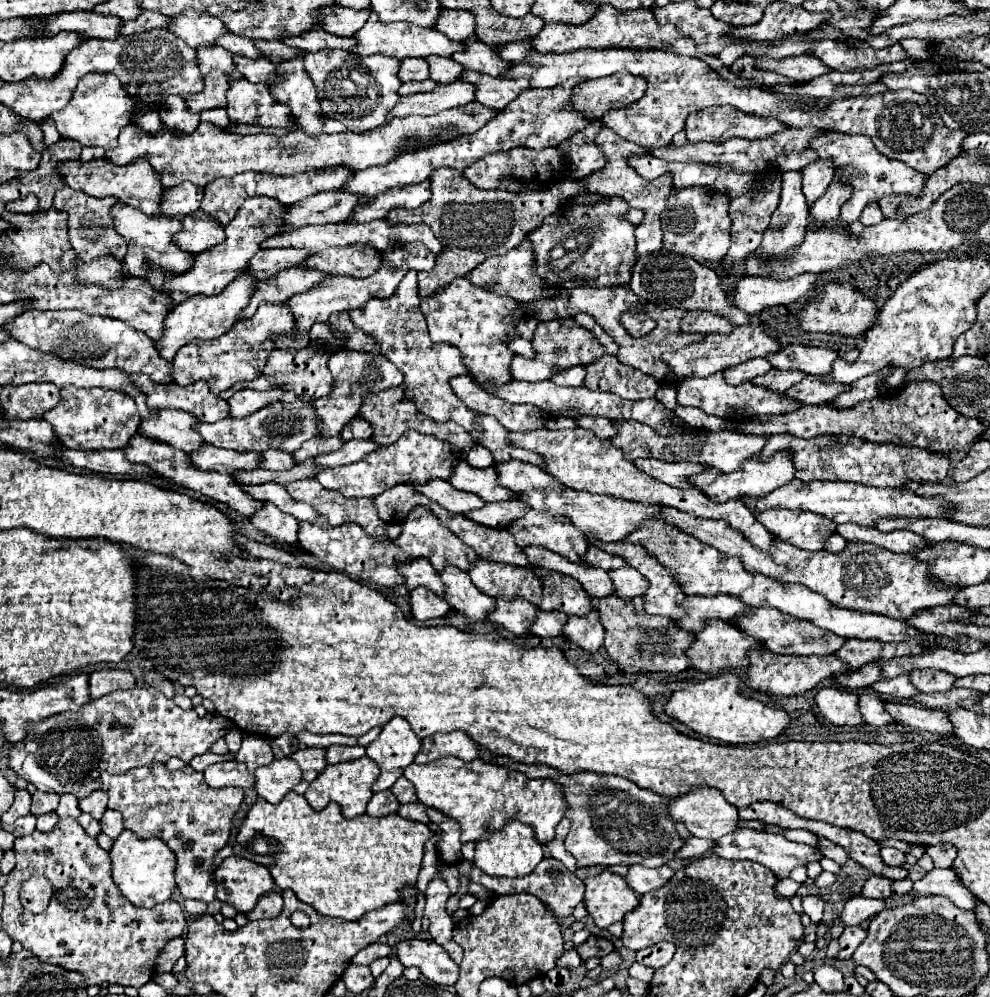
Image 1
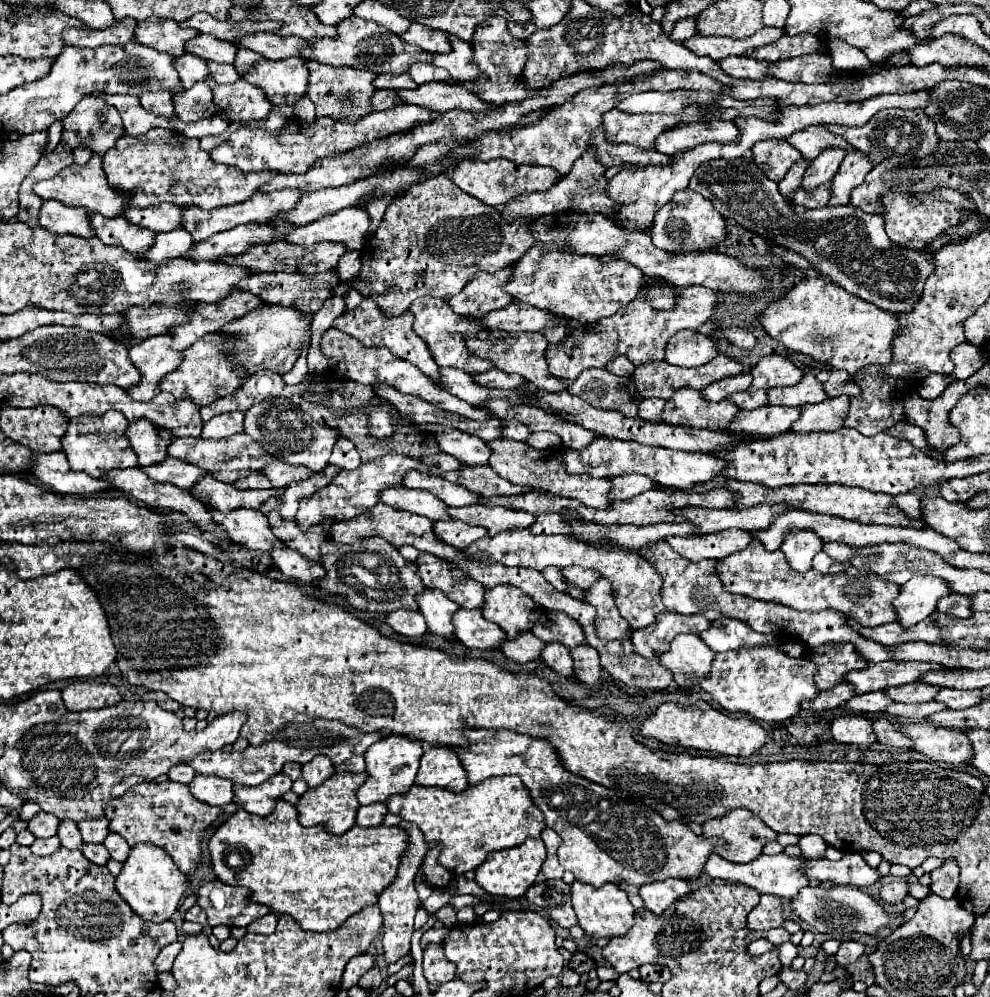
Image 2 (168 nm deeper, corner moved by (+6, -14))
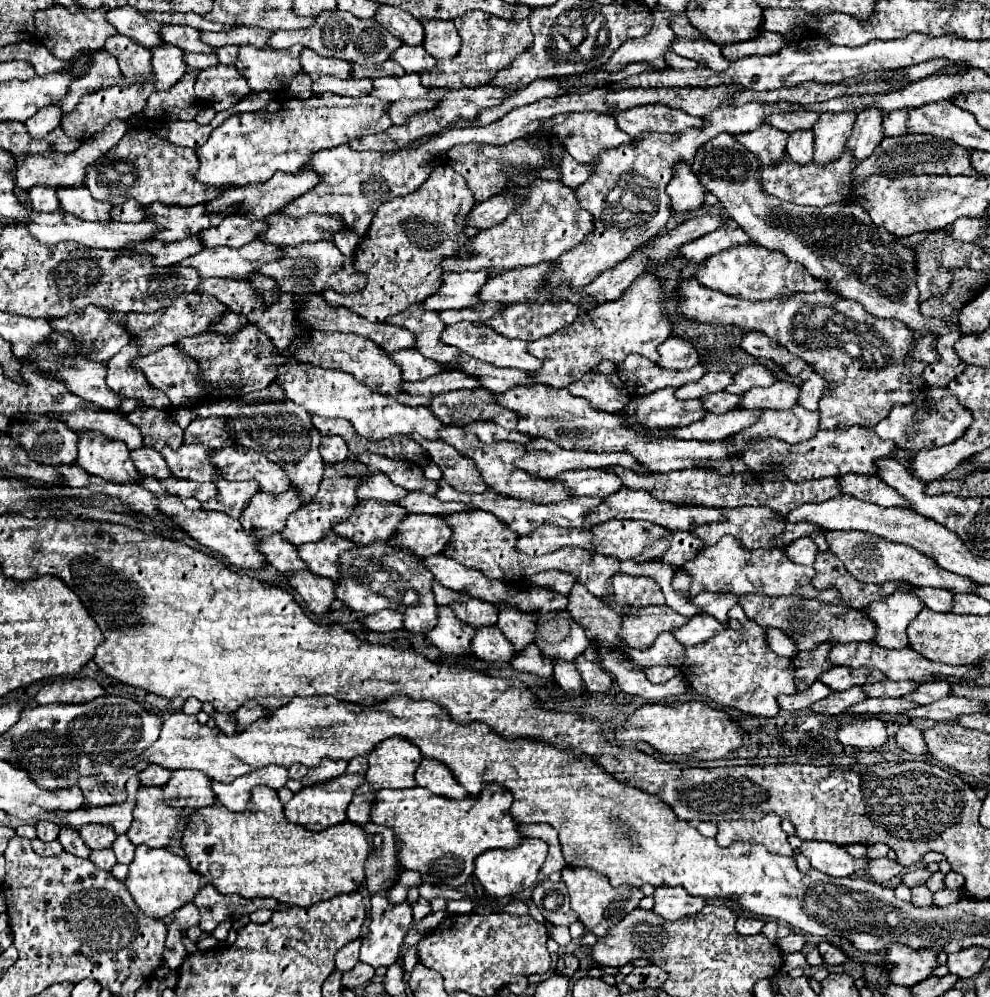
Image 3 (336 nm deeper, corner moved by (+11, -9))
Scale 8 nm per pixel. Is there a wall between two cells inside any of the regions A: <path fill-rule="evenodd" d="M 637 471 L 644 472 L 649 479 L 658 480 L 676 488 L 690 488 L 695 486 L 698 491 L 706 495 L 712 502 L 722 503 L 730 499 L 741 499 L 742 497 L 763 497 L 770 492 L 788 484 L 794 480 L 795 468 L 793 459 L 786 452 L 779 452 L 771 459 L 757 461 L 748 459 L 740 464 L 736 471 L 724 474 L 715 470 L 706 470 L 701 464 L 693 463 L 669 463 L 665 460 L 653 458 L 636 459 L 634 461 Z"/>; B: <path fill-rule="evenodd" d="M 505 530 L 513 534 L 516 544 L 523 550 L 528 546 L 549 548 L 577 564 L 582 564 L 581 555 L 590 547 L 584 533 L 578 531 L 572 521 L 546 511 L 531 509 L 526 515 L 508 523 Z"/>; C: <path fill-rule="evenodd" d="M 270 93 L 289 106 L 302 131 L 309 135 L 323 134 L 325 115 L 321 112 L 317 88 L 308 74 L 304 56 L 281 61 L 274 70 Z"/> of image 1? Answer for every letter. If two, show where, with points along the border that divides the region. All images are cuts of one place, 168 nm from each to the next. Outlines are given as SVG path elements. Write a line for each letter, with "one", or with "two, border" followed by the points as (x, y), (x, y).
A: two, border (705, 470), (696, 472), (688, 478), (694, 485)
B: one
C: one

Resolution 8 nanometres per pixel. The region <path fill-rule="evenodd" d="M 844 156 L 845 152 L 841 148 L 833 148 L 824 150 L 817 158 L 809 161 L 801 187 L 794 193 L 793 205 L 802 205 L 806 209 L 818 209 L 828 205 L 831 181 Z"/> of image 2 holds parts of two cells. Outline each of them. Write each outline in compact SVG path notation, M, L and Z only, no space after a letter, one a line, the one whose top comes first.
M841 148L826 149L817 158L809 161L808 168L804 171L801 188L807 194L814 192L818 186L831 182L837 174L845 152Z
M827 182L827 184L818 186L811 194L807 194L807 191L800 187L800 189L796 190L794 193L792 203L793 205L802 205L806 209L823 208L823 206L828 205L830 201L830 187L831 182Z

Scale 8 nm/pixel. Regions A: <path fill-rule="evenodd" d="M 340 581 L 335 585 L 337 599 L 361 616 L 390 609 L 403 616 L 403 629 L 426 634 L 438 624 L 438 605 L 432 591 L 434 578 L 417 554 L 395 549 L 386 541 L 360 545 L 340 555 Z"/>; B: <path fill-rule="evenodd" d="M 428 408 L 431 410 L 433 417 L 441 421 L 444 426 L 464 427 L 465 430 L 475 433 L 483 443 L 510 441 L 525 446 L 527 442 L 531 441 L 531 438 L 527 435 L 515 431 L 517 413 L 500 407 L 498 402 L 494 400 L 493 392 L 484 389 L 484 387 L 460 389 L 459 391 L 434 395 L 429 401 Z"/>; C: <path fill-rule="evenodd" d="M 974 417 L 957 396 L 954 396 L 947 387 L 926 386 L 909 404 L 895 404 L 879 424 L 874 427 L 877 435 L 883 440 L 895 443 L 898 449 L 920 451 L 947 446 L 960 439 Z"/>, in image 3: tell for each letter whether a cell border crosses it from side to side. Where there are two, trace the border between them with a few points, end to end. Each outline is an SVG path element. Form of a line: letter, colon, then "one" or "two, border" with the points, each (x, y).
A: one
B: two, border (463, 426), (474, 421), (492, 421), (504, 428), (514, 430)
C: one

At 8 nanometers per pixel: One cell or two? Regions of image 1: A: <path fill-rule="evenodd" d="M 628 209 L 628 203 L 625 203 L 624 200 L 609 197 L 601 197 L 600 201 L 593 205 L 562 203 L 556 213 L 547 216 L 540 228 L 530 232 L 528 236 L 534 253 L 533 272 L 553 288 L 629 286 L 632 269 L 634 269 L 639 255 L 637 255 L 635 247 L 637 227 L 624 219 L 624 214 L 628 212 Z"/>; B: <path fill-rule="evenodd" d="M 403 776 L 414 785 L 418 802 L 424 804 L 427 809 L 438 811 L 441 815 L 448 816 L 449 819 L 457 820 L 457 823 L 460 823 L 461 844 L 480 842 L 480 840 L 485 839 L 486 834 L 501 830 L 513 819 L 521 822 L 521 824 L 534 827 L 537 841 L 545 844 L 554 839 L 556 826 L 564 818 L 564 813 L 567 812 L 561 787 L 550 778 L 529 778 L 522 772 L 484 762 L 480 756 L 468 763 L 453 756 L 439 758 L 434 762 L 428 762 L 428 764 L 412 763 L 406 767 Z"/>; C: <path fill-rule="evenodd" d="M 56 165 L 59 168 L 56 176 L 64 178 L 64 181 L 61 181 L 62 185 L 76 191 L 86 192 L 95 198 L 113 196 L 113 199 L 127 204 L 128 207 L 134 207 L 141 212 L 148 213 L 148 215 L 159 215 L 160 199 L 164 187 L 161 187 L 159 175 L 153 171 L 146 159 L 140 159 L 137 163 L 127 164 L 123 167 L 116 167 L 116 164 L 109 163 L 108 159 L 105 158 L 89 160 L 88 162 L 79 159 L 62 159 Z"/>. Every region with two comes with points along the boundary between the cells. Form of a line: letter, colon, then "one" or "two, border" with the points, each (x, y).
A: one
B: one
C: one

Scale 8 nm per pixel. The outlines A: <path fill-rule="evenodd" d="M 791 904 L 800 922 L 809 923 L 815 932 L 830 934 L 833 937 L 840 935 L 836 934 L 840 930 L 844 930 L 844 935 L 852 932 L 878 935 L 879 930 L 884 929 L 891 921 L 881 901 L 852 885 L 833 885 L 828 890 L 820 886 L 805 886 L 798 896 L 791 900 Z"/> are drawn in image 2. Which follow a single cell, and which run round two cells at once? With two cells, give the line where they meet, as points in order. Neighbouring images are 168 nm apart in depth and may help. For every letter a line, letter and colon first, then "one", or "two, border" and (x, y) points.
A: one

